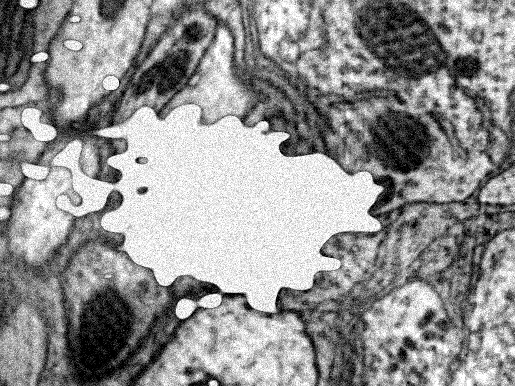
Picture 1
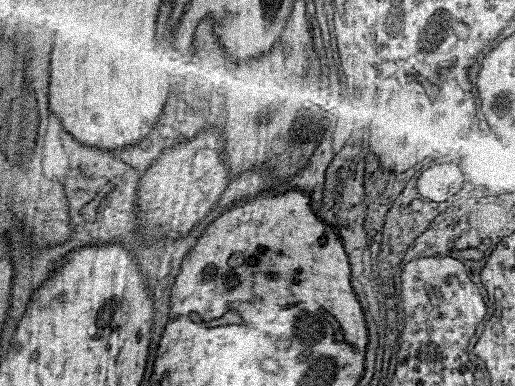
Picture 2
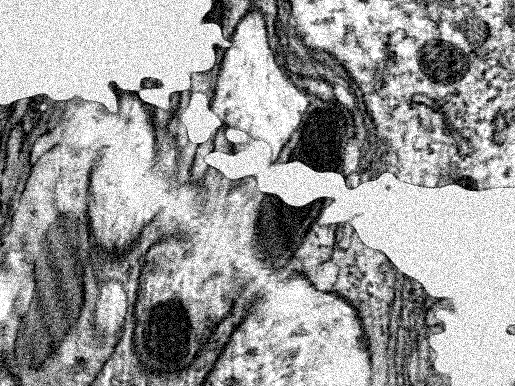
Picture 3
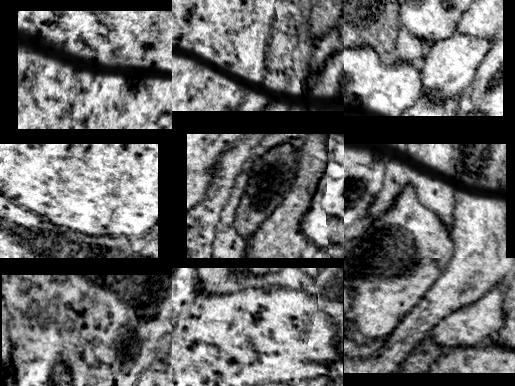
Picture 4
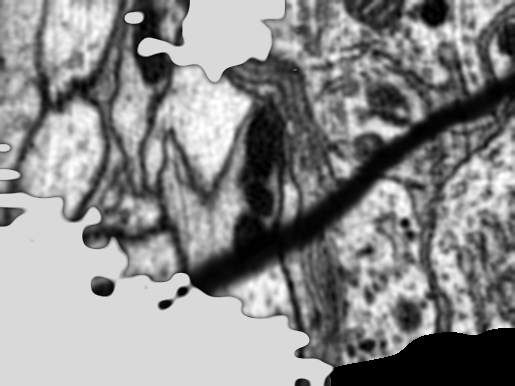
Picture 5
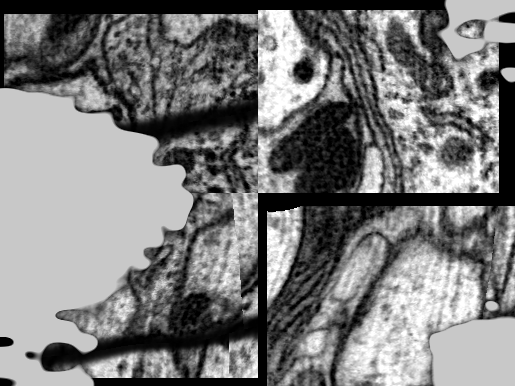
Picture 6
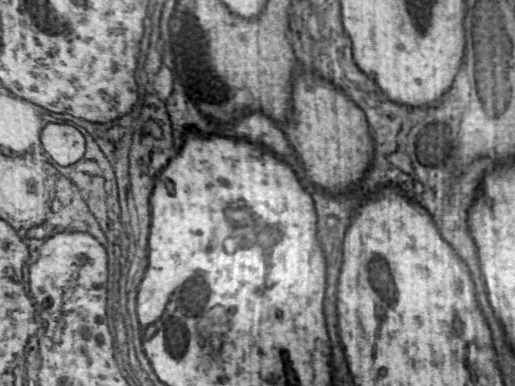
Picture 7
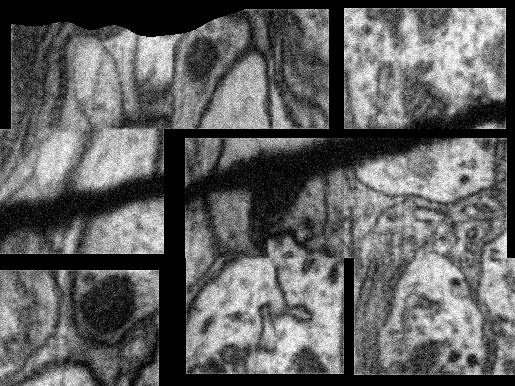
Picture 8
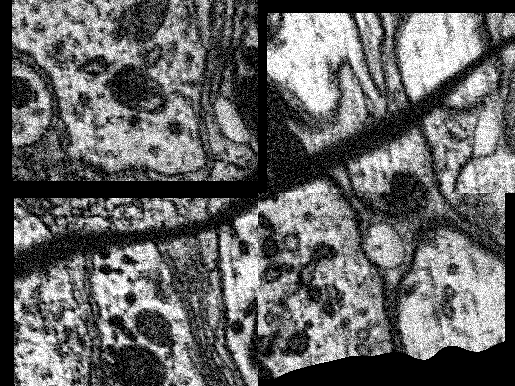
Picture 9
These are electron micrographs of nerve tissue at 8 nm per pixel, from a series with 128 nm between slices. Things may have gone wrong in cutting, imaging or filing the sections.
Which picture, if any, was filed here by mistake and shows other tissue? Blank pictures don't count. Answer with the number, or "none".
4

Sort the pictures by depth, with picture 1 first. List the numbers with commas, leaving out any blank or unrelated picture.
1, 5, 3, 8, 9, 6, 2, 7

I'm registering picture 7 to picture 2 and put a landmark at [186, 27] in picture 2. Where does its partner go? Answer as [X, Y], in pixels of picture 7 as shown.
[309, 2]

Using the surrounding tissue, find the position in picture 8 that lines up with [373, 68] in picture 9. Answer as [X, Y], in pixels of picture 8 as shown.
[216, 152]

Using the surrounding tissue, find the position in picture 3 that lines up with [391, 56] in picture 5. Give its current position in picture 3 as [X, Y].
[453, 115]

